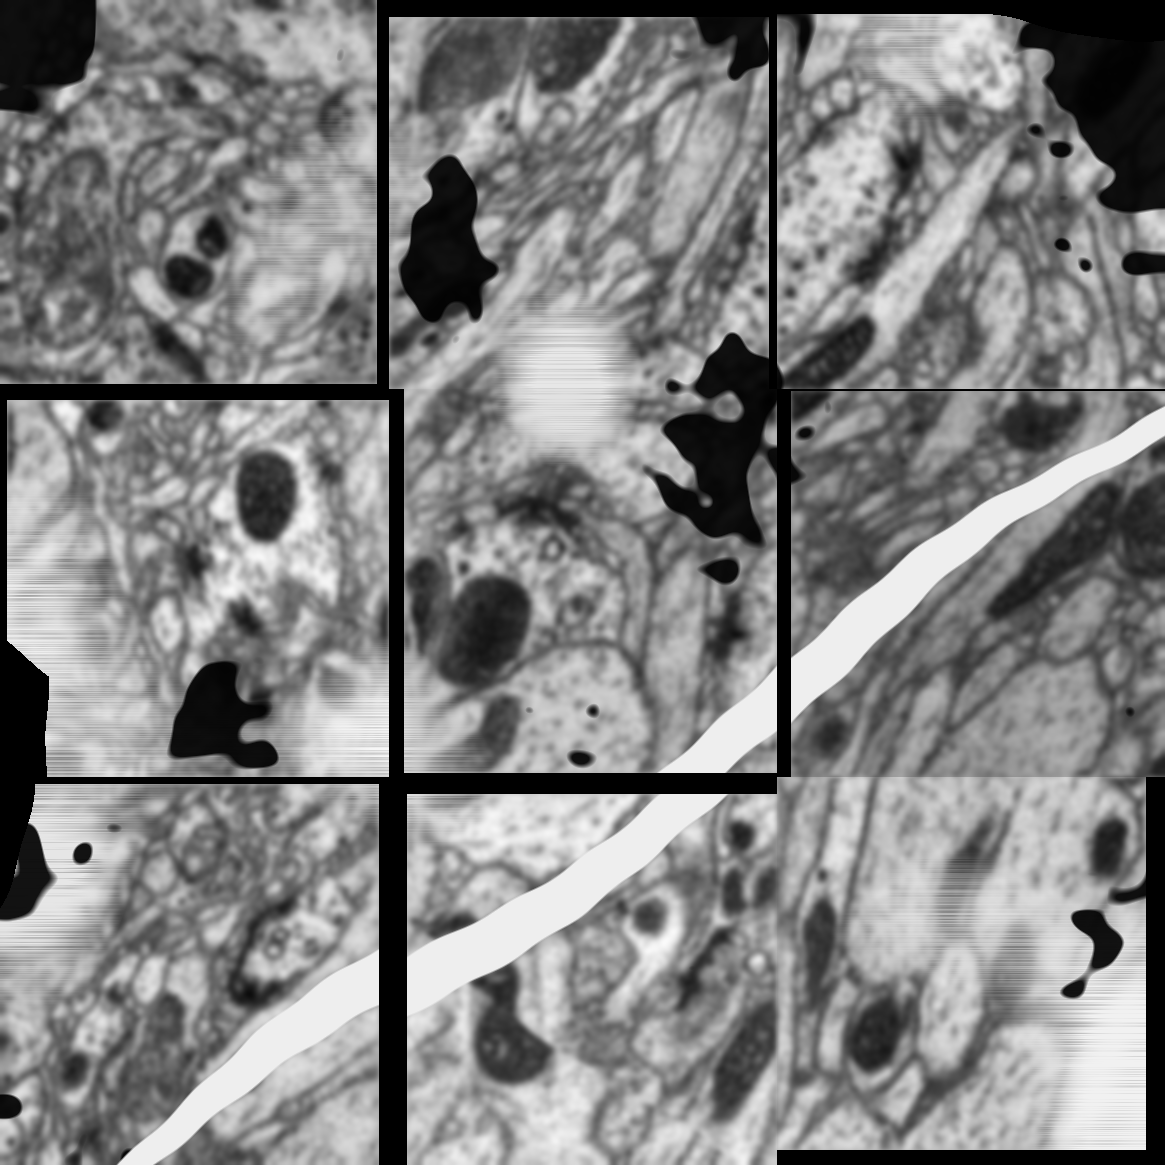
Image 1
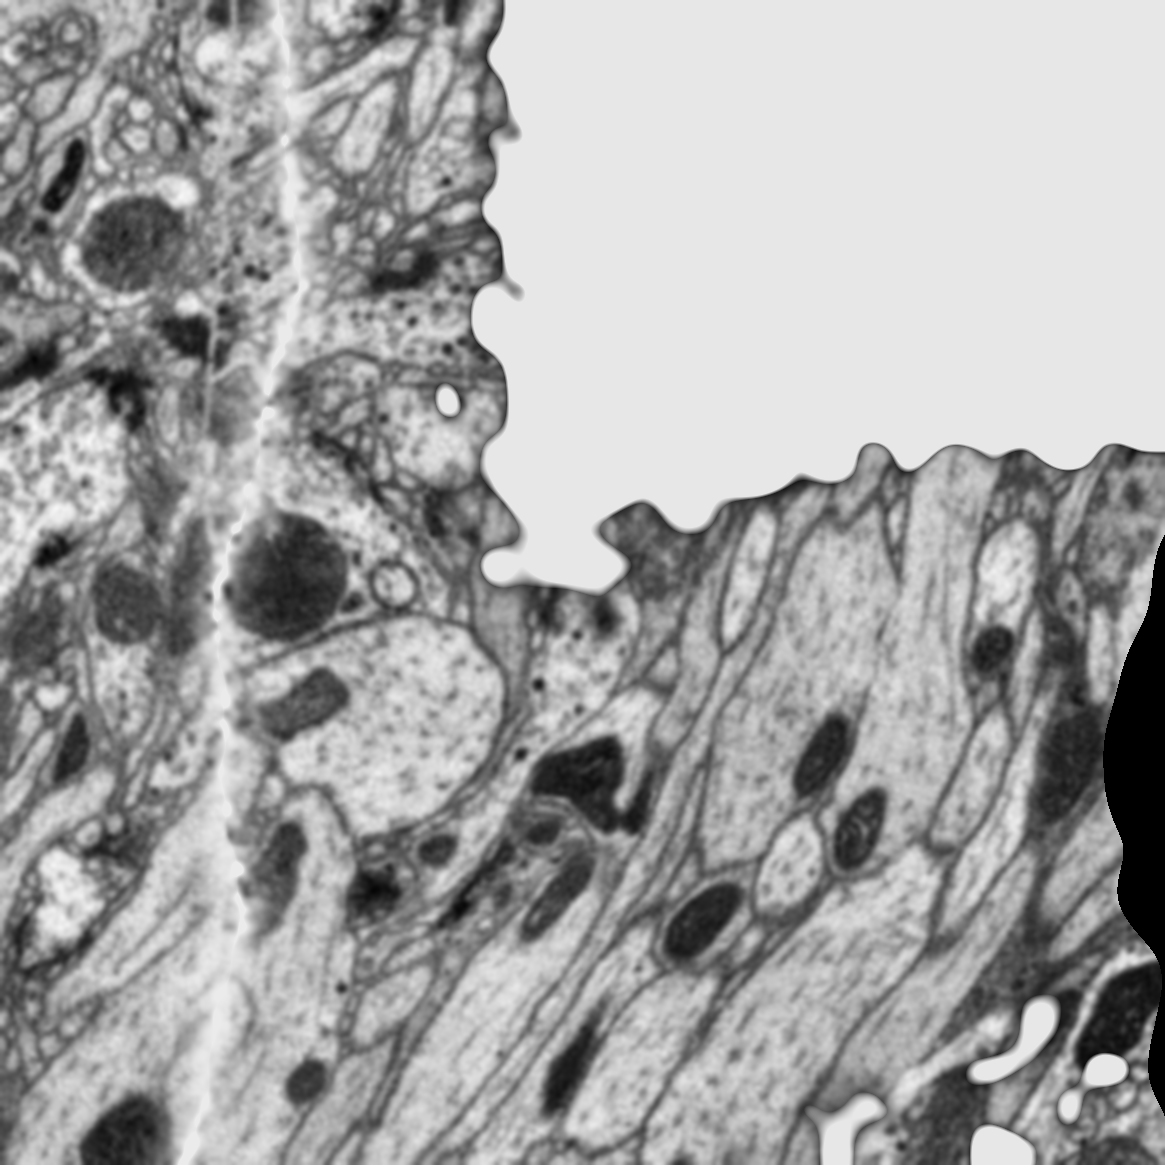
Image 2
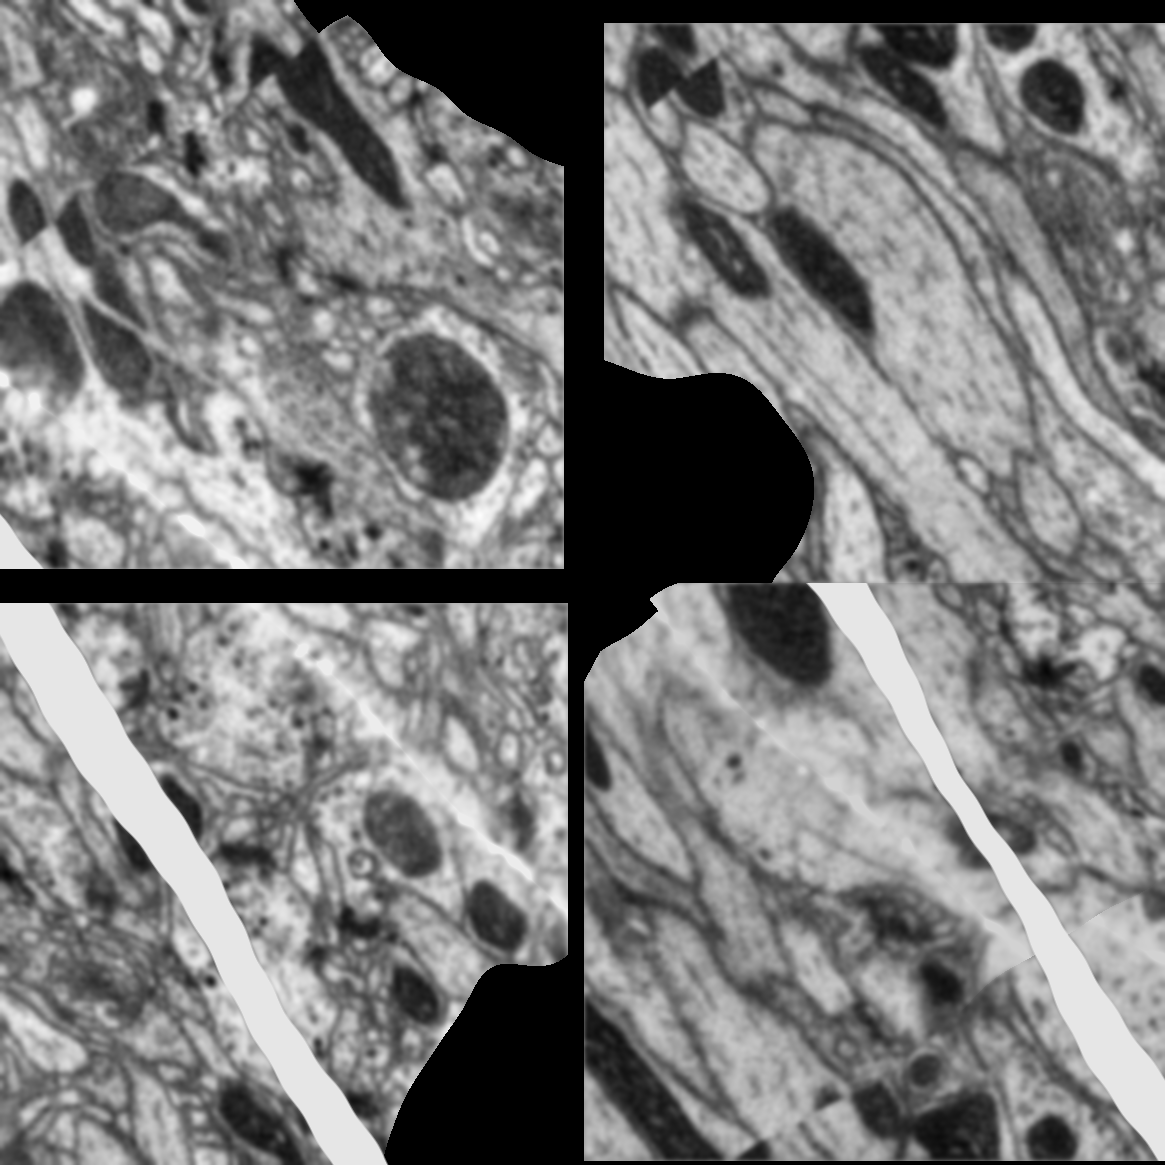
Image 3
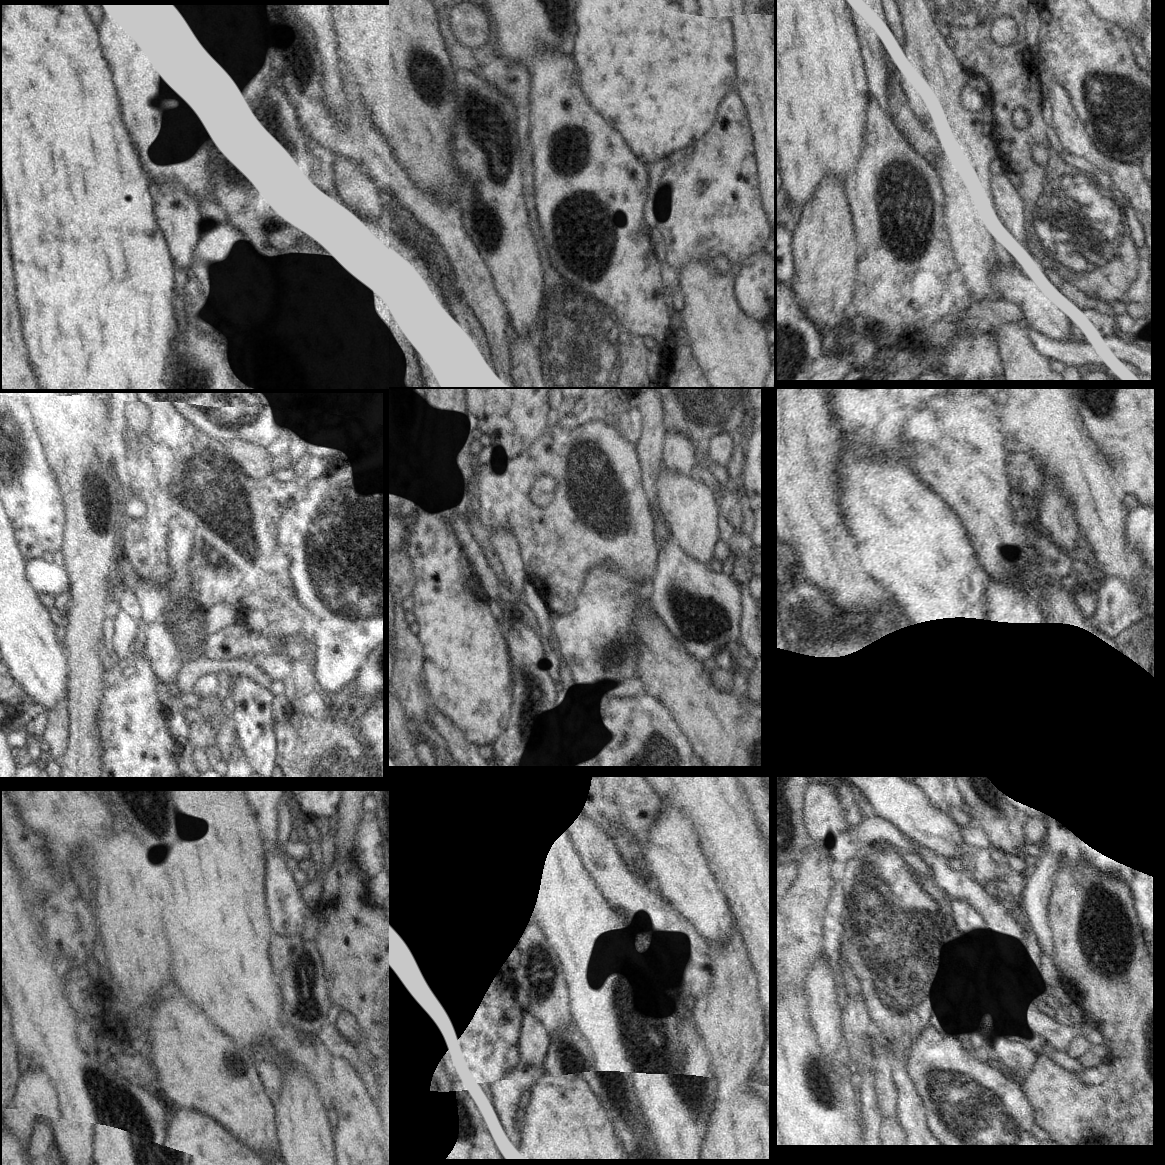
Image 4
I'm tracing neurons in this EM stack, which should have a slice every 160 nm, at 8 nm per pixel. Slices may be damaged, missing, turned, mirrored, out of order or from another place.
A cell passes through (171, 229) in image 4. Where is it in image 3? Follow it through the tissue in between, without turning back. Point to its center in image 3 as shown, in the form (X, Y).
(660, 120)

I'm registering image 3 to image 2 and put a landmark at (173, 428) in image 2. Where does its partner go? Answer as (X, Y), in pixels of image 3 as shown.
(225, 350)

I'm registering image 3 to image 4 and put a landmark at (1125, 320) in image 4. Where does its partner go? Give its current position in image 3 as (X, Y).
(162, 1071)

